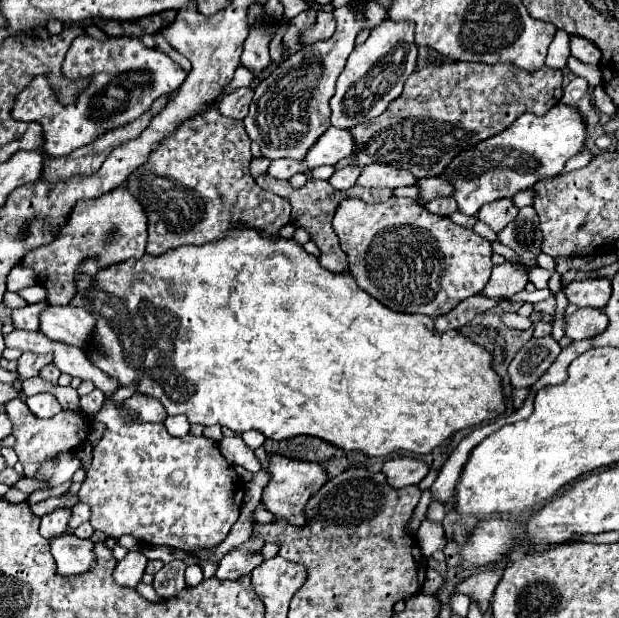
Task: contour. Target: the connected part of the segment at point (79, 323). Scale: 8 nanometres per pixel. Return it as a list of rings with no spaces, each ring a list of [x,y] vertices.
[[[47,306],[47,310],[41,312],[41,332],[47,338],[81,348],[89,358],[95,354],[93,330],[95,316],[87,312],[87,308]]]

